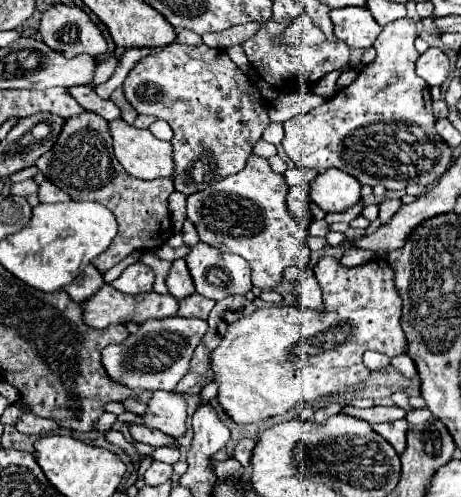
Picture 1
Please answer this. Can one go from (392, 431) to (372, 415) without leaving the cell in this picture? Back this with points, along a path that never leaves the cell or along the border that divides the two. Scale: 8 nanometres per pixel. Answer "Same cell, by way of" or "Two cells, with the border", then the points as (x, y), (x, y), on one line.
Two cells, with the border (372, 425), (384, 422), (395, 422), (396, 420), (406, 417)

